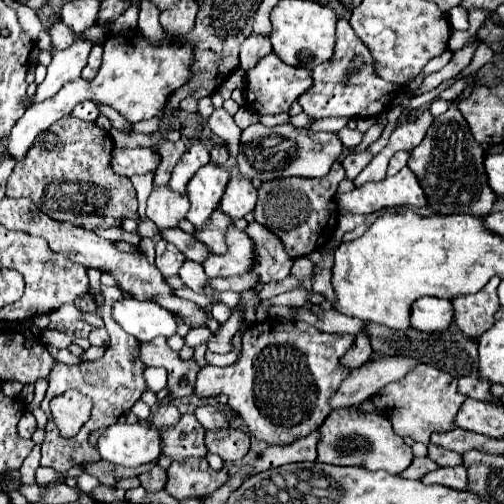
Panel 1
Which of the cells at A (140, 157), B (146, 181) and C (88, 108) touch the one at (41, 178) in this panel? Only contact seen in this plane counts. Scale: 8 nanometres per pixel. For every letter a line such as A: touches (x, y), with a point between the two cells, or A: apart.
A: touches (113, 168)
B: touches (135, 195)
C: touches (81, 118)

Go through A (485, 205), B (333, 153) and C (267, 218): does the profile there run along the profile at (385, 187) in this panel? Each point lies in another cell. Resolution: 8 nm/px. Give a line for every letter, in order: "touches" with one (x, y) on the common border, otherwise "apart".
A: touches (419, 183)
B: apart
C: touches (337, 203)

